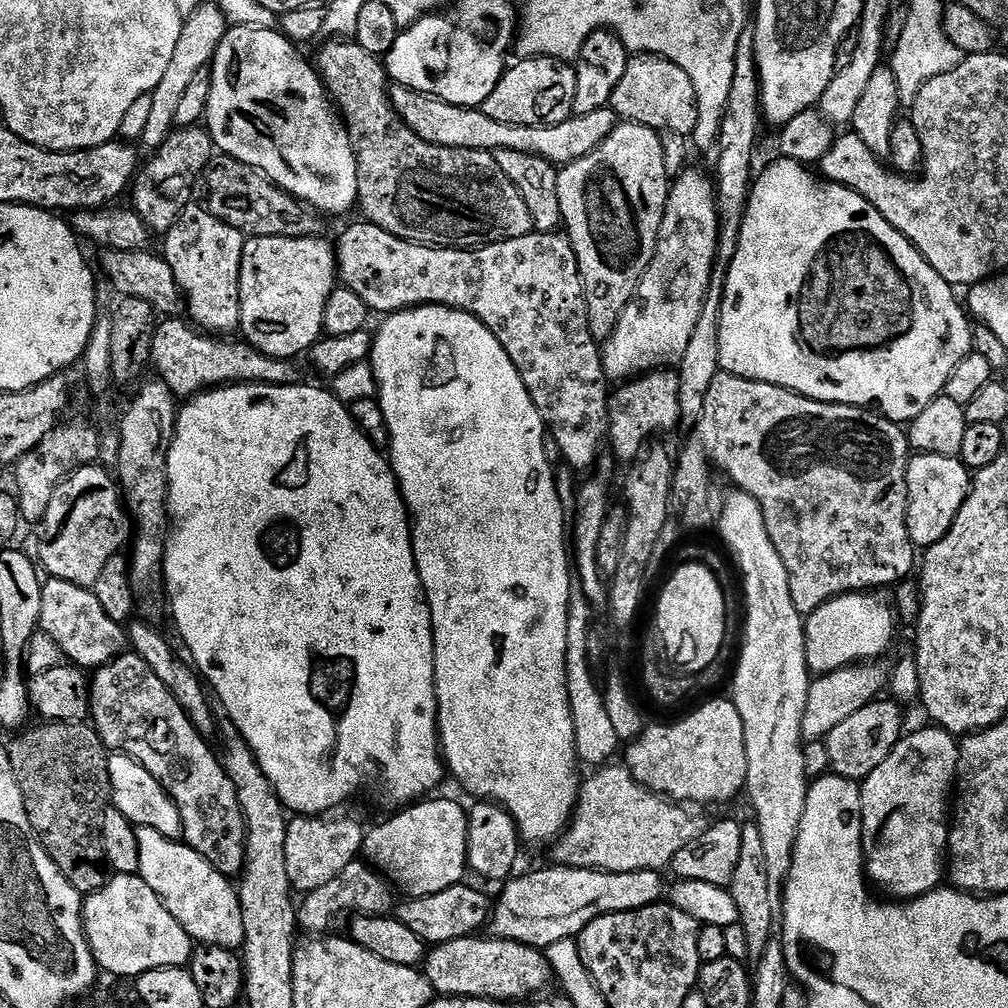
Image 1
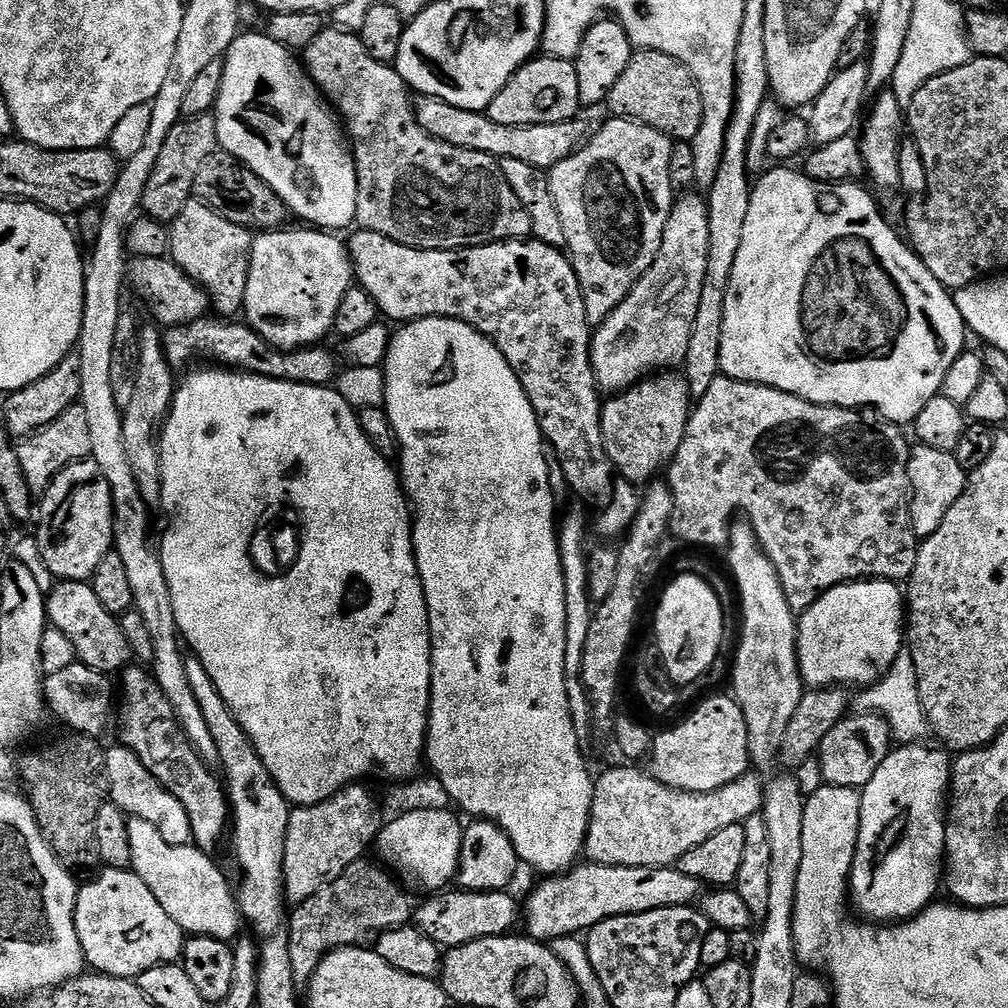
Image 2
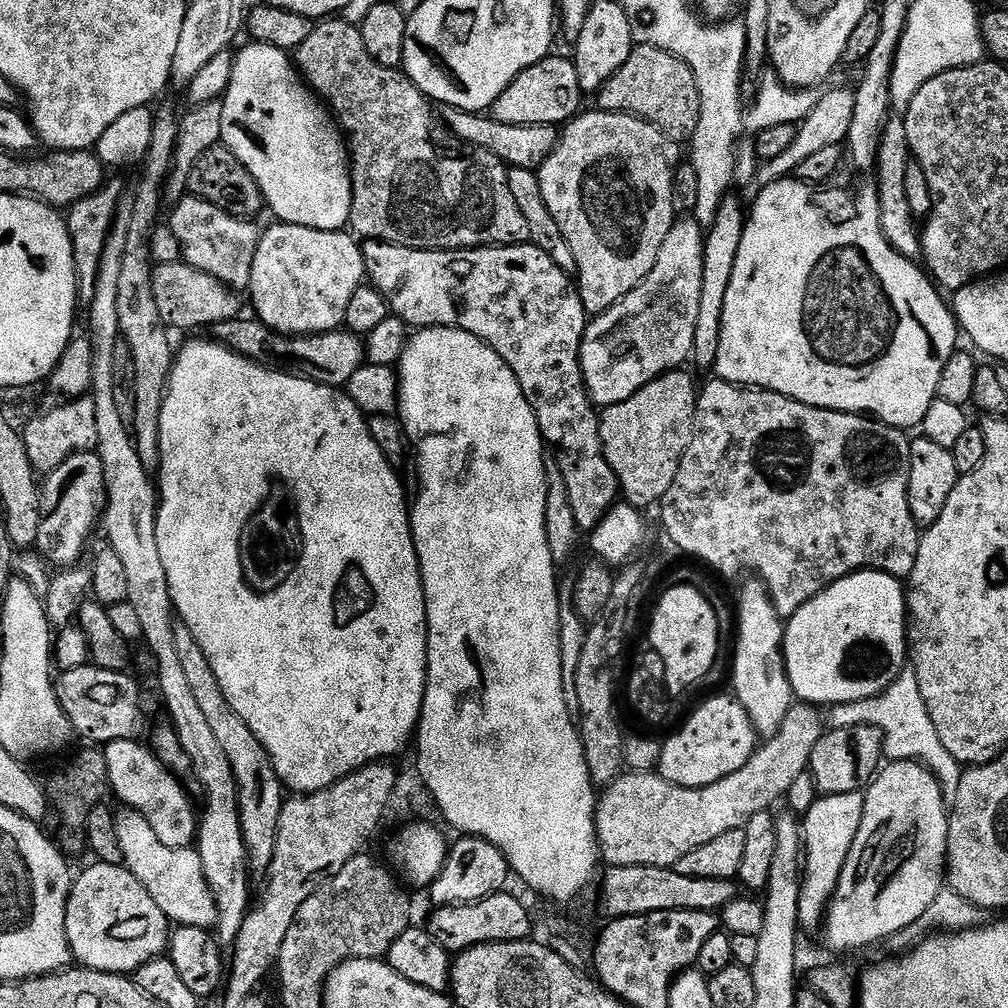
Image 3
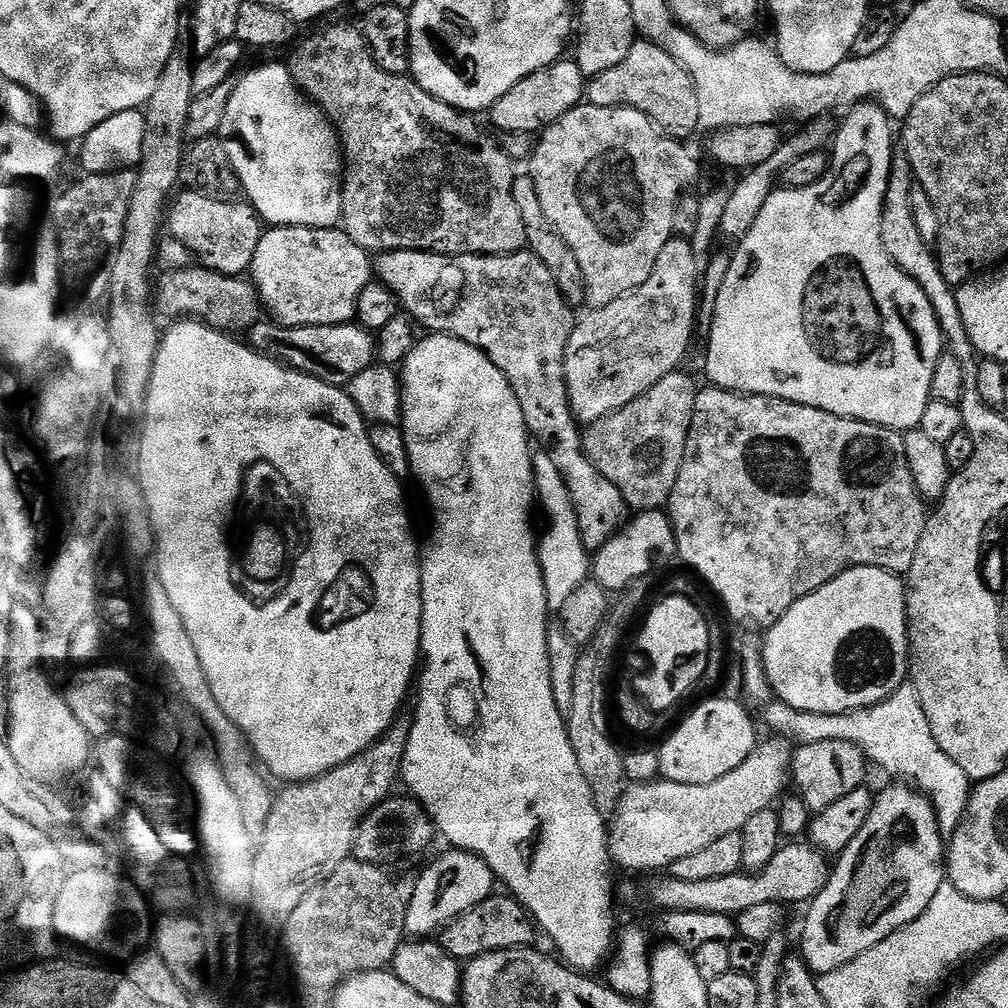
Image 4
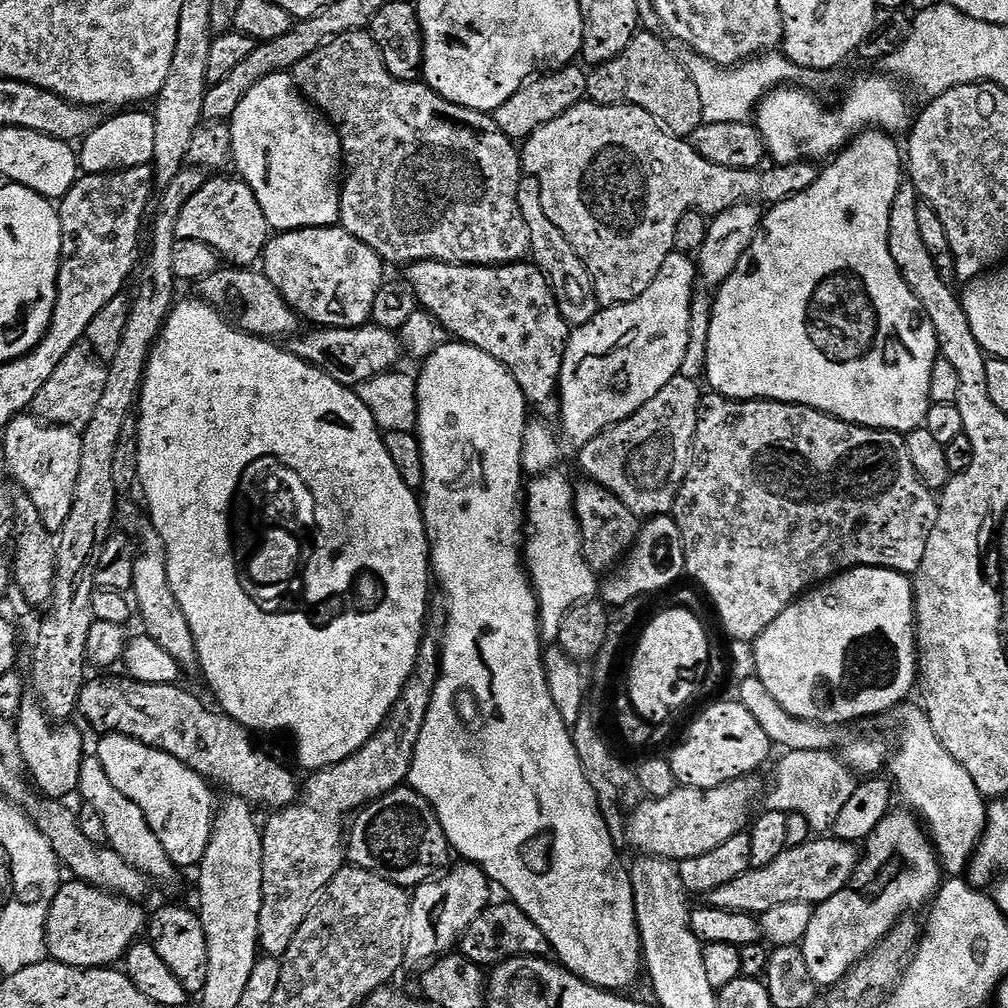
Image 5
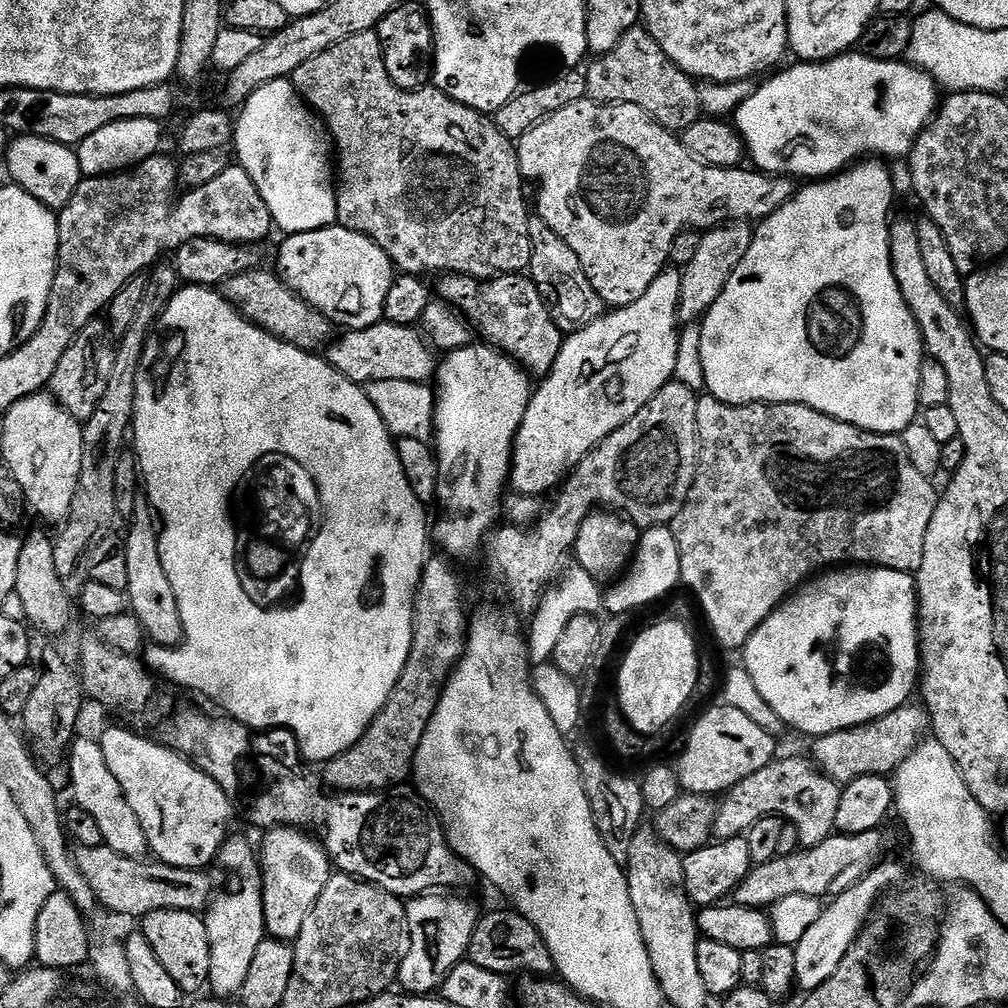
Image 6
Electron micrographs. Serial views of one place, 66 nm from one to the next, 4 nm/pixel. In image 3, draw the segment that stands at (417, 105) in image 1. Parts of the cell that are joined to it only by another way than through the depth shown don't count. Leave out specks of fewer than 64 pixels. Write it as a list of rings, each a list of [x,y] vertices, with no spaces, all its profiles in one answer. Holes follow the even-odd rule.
[[[441,107],[439,119],[450,129],[452,135],[464,144],[473,144],[490,154],[494,154],[508,168],[539,170],[556,148],[558,128],[554,124],[527,124],[526,126],[506,126],[491,115],[478,112],[464,112],[461,108]]]

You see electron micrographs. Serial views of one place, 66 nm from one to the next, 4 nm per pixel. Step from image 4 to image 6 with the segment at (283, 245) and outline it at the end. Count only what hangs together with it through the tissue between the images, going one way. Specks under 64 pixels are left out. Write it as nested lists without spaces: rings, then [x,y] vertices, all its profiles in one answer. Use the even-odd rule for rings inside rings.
[[[333,226],[283,237],[276,256],[275,271],[280,281],[298,294],[333,325],[357,332],[384,320],[386,294],[394,279],[392,259],[382,246],[361,232]]]

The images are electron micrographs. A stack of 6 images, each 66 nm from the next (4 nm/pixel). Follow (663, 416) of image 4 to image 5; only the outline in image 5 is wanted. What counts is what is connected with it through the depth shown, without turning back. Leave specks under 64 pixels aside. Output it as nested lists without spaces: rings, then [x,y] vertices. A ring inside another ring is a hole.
[[[678,375],[642,410],[595,436],[579,449],[580,468],[587,479],[601,484],[614,498],[626,502],[637,518],[667,516],[675,509],[682,482],[692,462],[702,389],[696,380]]]

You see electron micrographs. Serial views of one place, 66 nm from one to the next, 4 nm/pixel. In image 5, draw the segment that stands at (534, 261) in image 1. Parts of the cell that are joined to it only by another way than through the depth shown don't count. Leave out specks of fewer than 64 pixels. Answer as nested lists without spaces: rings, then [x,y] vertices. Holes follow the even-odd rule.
[[[419,260],[417,264],[407,265],[406,272],[408,272],[406,282],[414,290],[417,305],[423,311],[430,313],[447,330],[449,337],[455,338],[459,343],[474,346],[478,350],[490,354],[490,358],[502,362],[502,366],[506,366],[510,370],[510,374],[514,374],[518,386],[522,390],[522,394],[535,411],[537,408],[542,415],[552,417],[555,417],[559,413],[560,401],[558,393],[560,391],[560,375],[562,374],[564,351],[568,345],[570,325],[562,318],[562,314],[558,310],[558,302],[546,282],[546,278],[540,273],[540,269],[535,264],[531,262],[521,262],[519,264],[447,264],[446,262],[438,262],[437,260]],[[587,478],[575,485],[575,511],[580,523],[582,554],[597,574],[607,574],[627,556],[638,538],[641,521],[633,514],[626,502],[614,498],[610,490]]]

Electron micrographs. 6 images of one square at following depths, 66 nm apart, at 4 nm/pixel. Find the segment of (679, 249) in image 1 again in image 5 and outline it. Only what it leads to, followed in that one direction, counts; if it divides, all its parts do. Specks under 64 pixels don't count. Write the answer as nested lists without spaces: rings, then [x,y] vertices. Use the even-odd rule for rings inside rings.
[[[673,250],[666,262],[662,262],[662,270],[658,270],[658,278],[650,282],[646,294],[634,298],[634,302],[601,307],[594,319],[579,325],[569,335],[560,375],[558,421],[576,446],[590,442],[598,434],[630,418],[630,414],[642,410],[666,382],[680,375],[689,343],[691,300],[697,282],[697,261],[691,255]]]

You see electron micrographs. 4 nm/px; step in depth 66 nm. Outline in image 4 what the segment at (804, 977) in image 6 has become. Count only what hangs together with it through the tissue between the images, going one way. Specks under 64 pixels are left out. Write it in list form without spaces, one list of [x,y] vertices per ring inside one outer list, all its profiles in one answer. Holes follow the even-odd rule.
[[[896,782],[893,784],[896,784],[893,788],[888,788],[881,796],[877,795],[875,797],[872,810],[866,818],[862,830],[858,830],[858,834],[852,839],[850,846],[846,846],[844,851],[839,853],[837,860],[840,861],[837,864],[835,861],[827,886],[807,905],[806,911],[808,913],[804,916],[804,952],[802,951],[802,959],[812,969],[813,973],[833,972],[840,966],[846,966],[848,962],[858,958],[860,954],[865,954],[871,947],[878,946],[883,939],[889,938],[895,931],[914,922],[923,914],[931,899],[934,898],[934,894],[937,893],[938,888],[946,881],[946,840],[941,833],[940,823],[936,817],[931,799],[925,793],[909,786],[907,783]]]

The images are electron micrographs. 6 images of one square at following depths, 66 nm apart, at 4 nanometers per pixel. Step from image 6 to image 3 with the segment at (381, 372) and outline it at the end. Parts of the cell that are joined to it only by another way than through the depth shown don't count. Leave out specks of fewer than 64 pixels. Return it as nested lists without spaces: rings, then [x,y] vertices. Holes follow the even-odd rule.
[[[237,318],[230,322],[213,324],[210,332],[225,348],[231,348],[247,360],[253,360],[264,368],[272,368],[275,372],[285,372],[288,376],[301,376],[304,380],[313,380],[319,384],[325,384],[331,388],[343,389],[354,378],[354,370],[358,370],[366,362],[366,344],[356,333],[347,330],[334,332],[315,332],[312,336],[284,336],[281,332],[275,332],[270,326],[263,324],[255,318]]]

